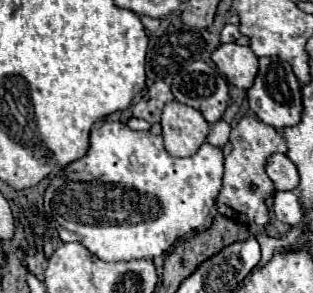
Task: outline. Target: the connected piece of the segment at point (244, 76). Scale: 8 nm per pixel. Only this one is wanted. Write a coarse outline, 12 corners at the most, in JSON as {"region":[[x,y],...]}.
{"region":[[220,44],[212,62],[242,90],[252,86],[258,58],[250,46]]}

